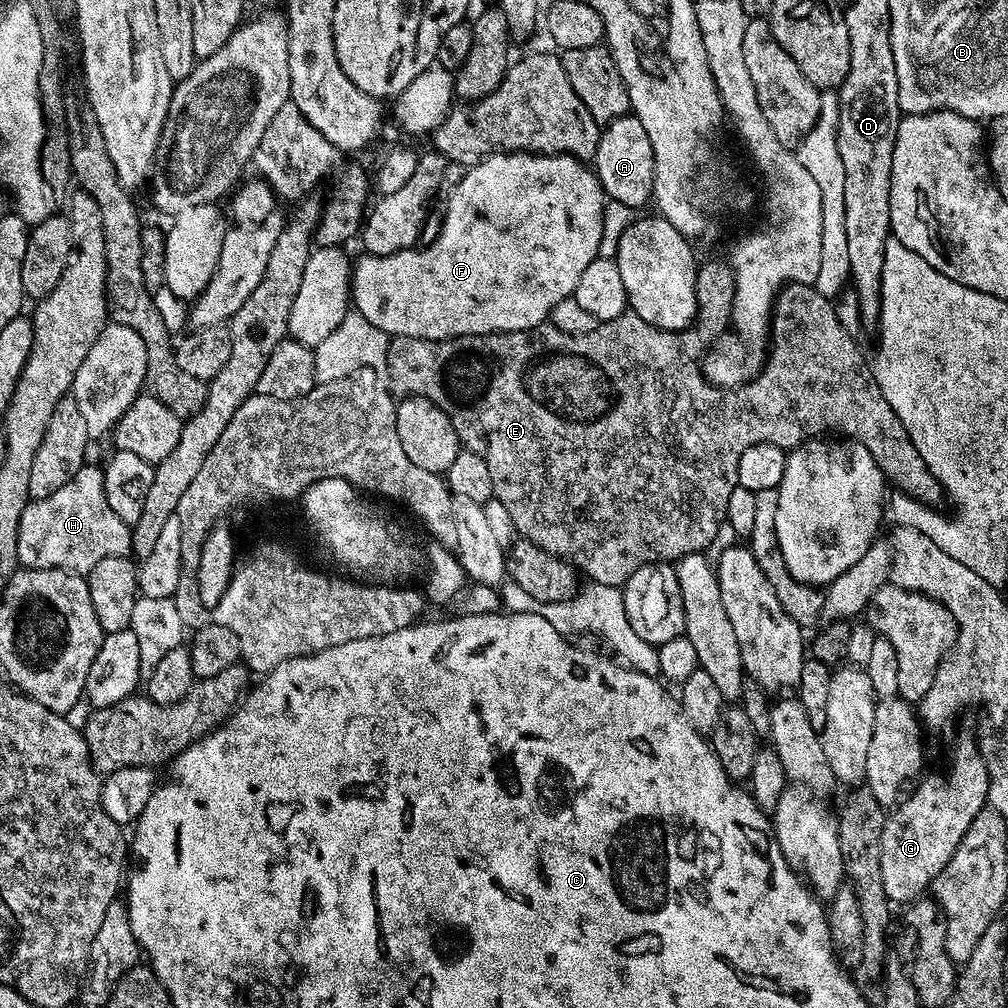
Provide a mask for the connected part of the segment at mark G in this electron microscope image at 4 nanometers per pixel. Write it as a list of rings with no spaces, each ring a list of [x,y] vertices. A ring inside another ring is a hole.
[[[964,736],[957,742],[949,776],[926,776],[915,785],[912,796],[905,795],[884,821],[882,890],[886,890],[889,901],[896,906],[907,906],[931,889],[934,878],[950,862],[958,842],[970,830],[970,822],[986,807],[988,771],[973,737],[971,740]]]

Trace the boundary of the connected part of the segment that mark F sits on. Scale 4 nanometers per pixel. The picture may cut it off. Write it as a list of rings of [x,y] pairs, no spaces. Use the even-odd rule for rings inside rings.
[[[493,152],[491,156],[487,156],[480,164],[473,164],[467,169],[468,172],[456,184],[456,189],[452,192],[452,197],[448,200],[448,209],[444,212],[444,225],[440,228],[440,237],[433,242],[429,248],[420,248],[421,246],[413,246],[405,248],[403,252],[395,252],[389,256],[369,256],[361,255],[361,260],[355,261],[354,267],[351,269],[351,291],[350,300],[354,305],[355,311],[362,314],[362,318],[366,318],[366,322],[370,322],[374,326],[378,326],[378,330],[388,333],[389,337],[394,336],[413,336],[419,340],[451,340],[453,336],[477,336],[483,332],[525,332],[527,328],[539,329],[541,325],[549,319],[550,313],[554,305],[563,300],[569,299],[575,293],[578,286],[578,278],[582,278],[582,270],[586,270],[586,266],[590,266],[590,262],[594,262],[598,258],[598,242],[603,232],[603,212],[606,203],[604,188],[600,184],[600,179],[596,177],[595,171],[591,167],[588,168],[583,164],[583,159],[577,158],[572,154],[557,154],[554,156],[542,156],[530,152]]]

